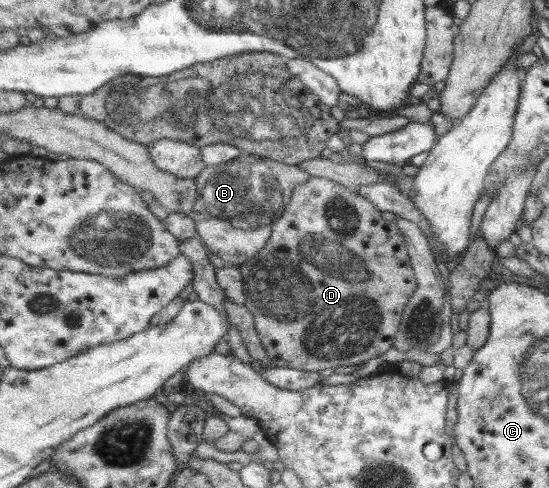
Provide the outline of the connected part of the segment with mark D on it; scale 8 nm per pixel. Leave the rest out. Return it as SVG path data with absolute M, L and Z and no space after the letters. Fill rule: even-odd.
M311 176L310 181L294 190L289 205L283 212L283 216L275 221L272 227L273 233L268 244L259 252L258 256L240 265L239 269L243 274L245 292L248 296L246 305L254 315L262 346L264 346L268 356L273 360L274 366L297 368L305 371L319 371L338 366L358 365L358 362L365 362L370 360L370 358L378 356L378 352L383 353L384 350L388 350L392 346L393 336L398 330L403 308L415 289L415 278L405 251L405 240L394 222L384 222L380 218L380 212L378 212L375 205L364 196L356 194L351 188L329 180L326 177ZM318 262L328 266L328 268L320 270Z

